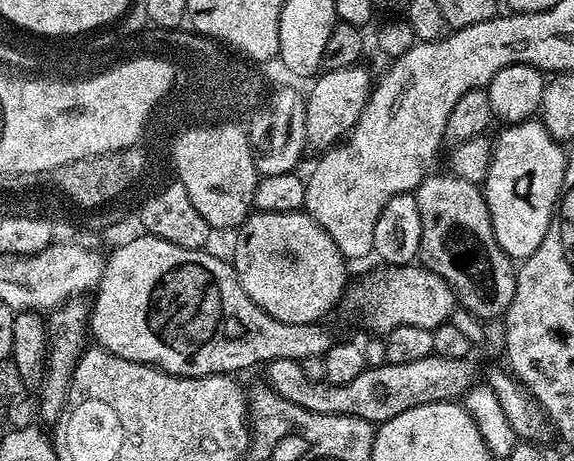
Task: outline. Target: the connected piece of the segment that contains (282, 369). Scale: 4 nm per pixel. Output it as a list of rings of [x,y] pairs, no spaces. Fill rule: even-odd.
[[[431,356],[416,360],[413,364],[386,362],[381,365],[367,365],[366,370],[360,372],[356,380],[348,380],[348,384],[311,380],[309,376],[304,376],[304,368],[300,362],[287,358],[265,363],[264,371],[266,370],[265,381],[276,393],[284,396],[284,400],[292,400],[292,404],[300,404],[300,408],[308,408],[308,412],[347,414],[375,424],[392,420],[392,416],[400,416],[400,412],[408,412],[408,408],[420,408],[420,404],[452,402],[459,397],[460,363],[456,360]]]

